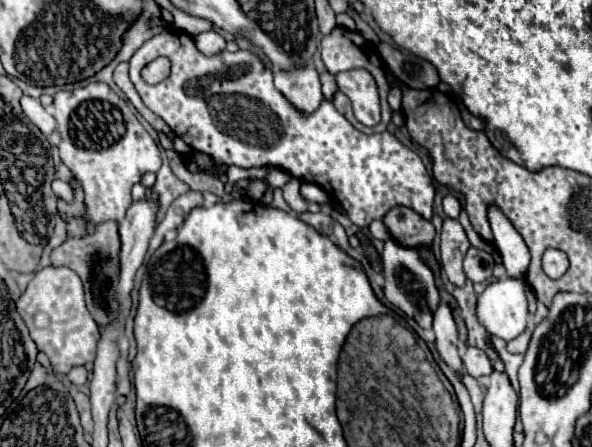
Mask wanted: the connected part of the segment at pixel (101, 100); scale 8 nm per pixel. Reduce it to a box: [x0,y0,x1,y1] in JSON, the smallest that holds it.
[53,82,161,238]

